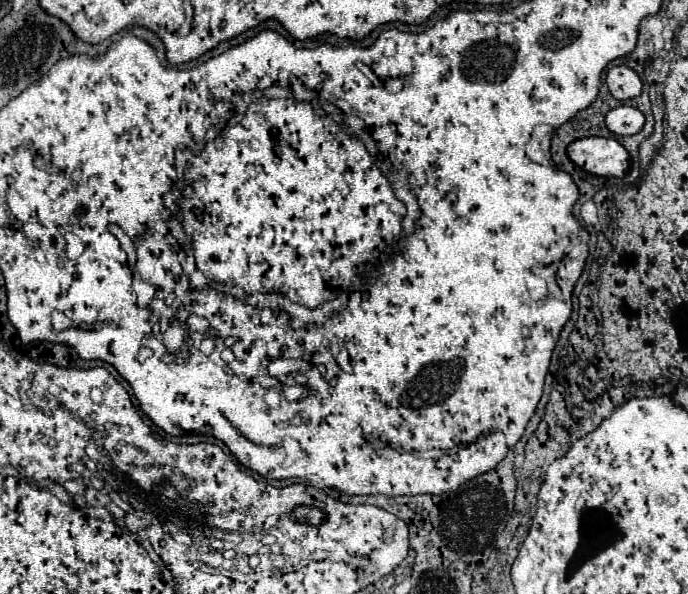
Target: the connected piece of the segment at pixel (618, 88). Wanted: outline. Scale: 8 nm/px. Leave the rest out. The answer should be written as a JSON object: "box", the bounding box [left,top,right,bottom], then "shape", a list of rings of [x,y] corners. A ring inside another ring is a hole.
{"box":[607,66,643,100],"shape":[[[615,66],[615,68],[611,68],[607,72],[607,86],[609,86],[609,92],[617,100],[631,100],[631,98],[639,96],[641,88],[643,88],[641,78],[629,66]]]}

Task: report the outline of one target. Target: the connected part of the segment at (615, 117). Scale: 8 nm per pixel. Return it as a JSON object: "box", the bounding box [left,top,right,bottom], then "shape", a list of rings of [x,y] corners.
{"box":[607,104,645,136],"shape":[[[623,104],[623,106],[609,110],[609,114],[607,114],[607,128],[619,136],[637,134],[643,130],[643,124],[645,124],[643,112],[633,106]]]}

